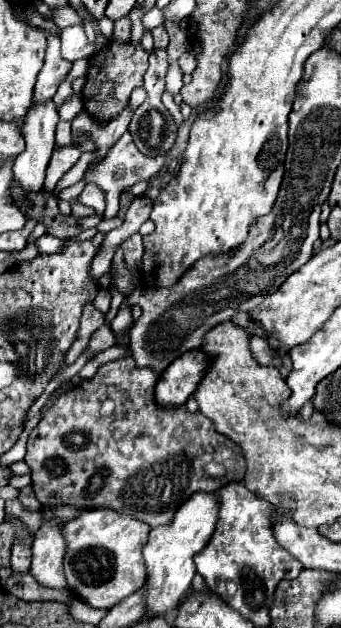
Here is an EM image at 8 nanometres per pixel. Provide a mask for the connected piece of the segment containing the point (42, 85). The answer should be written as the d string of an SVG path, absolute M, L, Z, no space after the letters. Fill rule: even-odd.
M48 35L48 43L44 65L38 73L38 81L36 81L36 87L34 87L34 97L32 97L32 103L34 105L42 105L46 101L50 101L58 89L58 85L66 79L72 63L70 61L64 61L61 55L61 41L58 37Z

